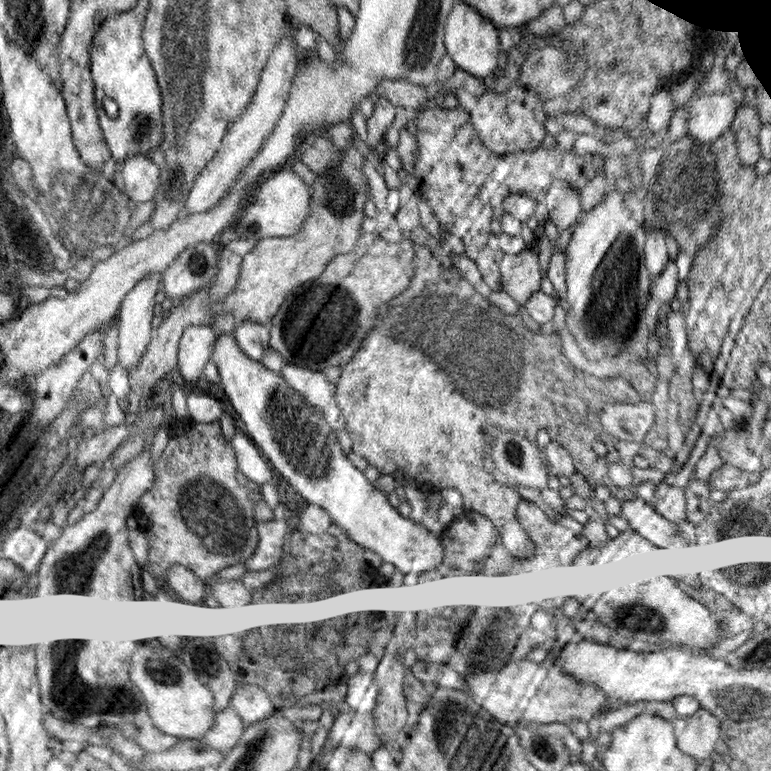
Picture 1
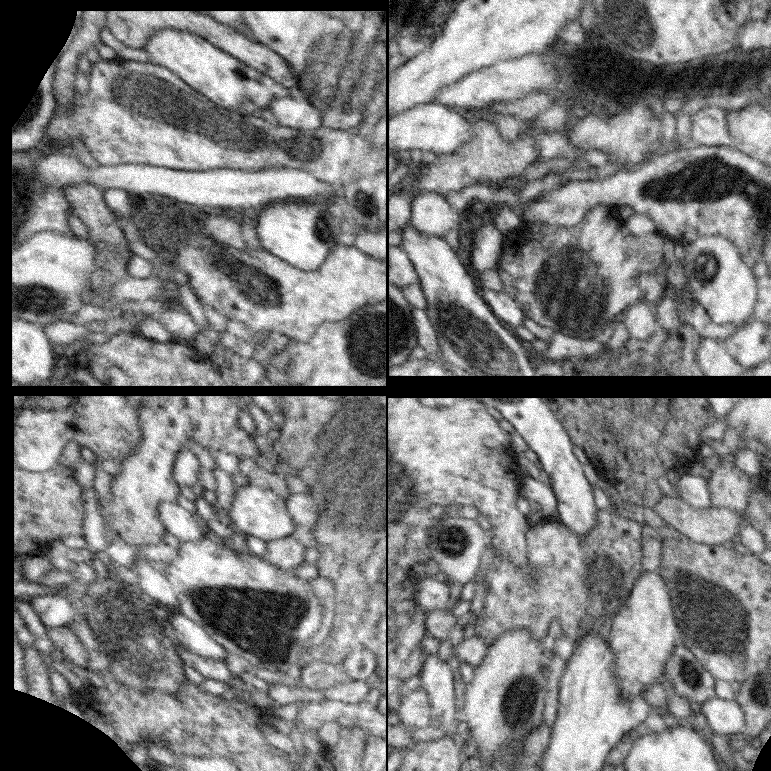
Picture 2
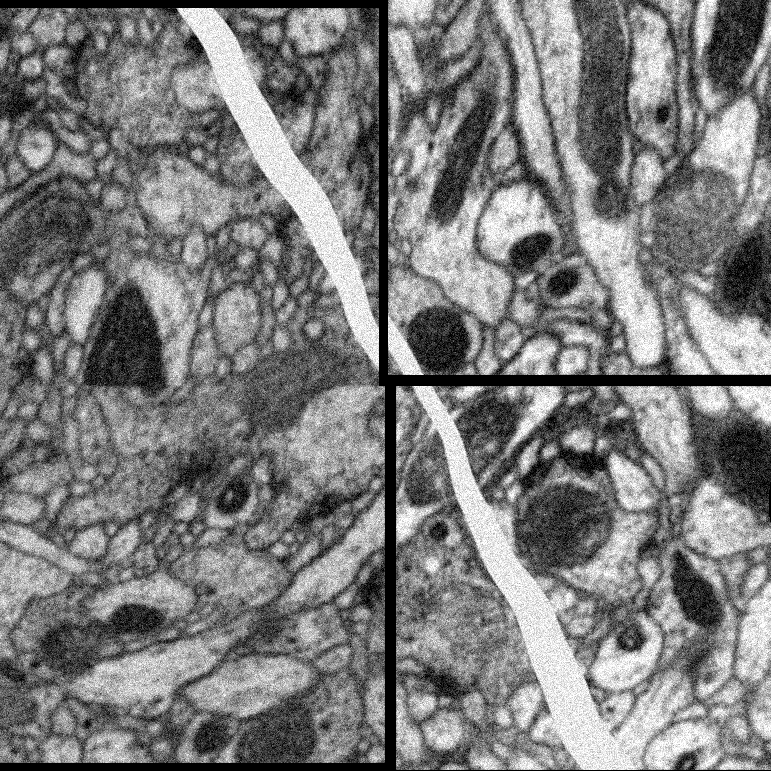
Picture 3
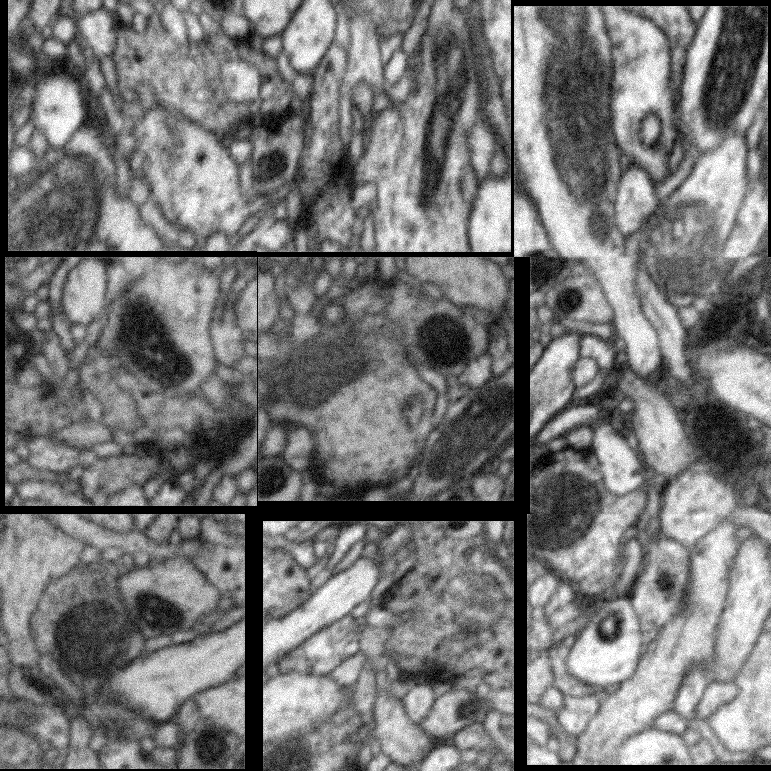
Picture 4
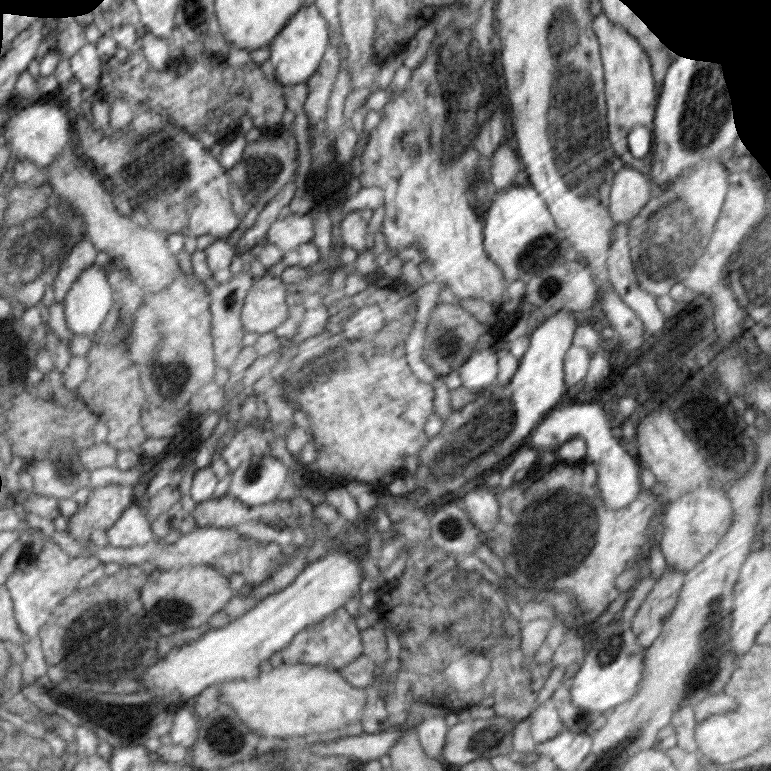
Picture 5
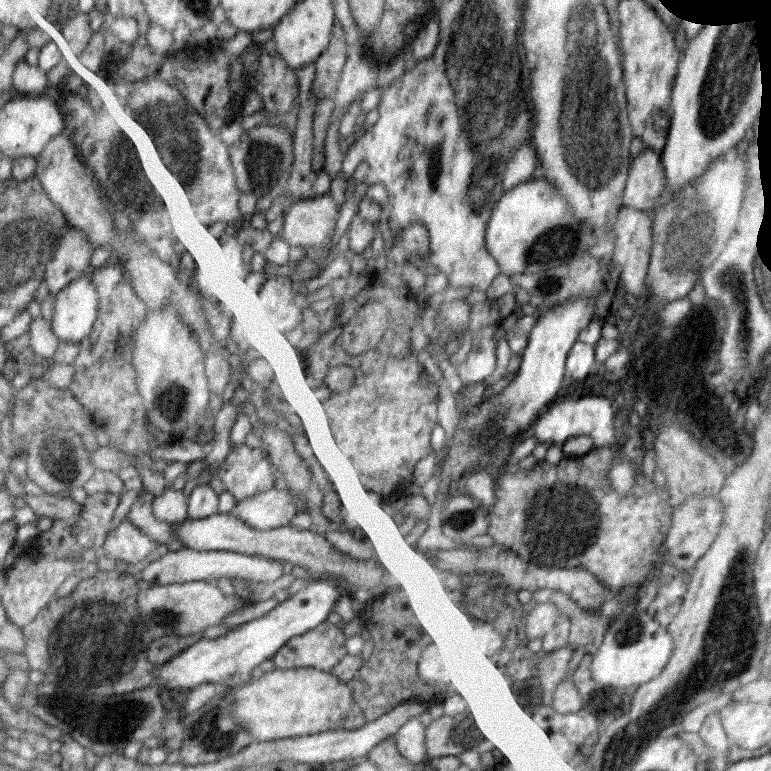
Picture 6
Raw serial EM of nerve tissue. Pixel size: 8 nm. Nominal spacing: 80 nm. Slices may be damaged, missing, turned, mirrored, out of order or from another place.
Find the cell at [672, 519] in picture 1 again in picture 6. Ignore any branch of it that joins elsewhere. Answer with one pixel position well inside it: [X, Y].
[127, 543]

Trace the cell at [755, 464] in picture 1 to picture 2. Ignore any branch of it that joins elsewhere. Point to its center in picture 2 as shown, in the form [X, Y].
[348, 757]

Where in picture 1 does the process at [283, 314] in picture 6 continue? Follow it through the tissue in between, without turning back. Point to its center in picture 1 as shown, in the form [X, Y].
[521, 273]

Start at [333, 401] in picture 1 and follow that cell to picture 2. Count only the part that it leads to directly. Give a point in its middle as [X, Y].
[427, 340]

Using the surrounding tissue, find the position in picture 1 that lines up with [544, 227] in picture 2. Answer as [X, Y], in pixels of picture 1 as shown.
[166, 457]

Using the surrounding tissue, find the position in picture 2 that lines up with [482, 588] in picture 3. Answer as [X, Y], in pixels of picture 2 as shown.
[607, 363]

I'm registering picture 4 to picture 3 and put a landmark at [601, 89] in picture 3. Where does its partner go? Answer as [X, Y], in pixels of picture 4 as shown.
[577, 95]

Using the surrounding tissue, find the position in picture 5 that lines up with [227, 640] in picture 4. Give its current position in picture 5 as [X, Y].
[238, 631]

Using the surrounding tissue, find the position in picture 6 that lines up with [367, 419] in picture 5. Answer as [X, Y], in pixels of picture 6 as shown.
[375, 430]

